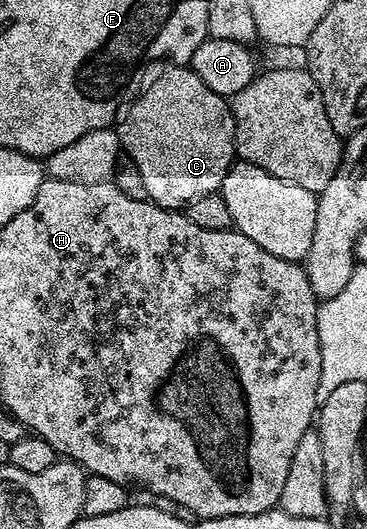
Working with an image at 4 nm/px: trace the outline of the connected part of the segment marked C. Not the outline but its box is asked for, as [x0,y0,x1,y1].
[116,66,236,210]

